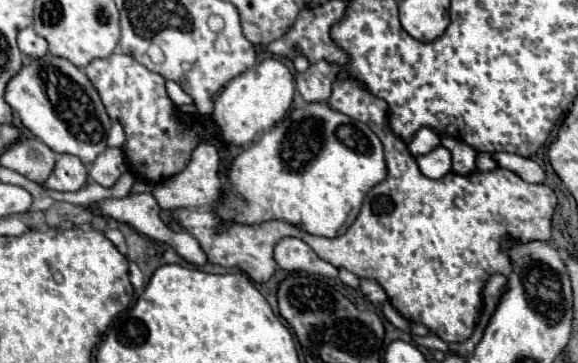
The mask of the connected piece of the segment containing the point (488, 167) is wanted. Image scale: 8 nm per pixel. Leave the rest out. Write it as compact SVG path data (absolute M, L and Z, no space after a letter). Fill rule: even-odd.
M481 152L481 154L477 156L477 170L479 170L479 172L493 172L495 168L497 168L497 162L491 158L491 154Z

